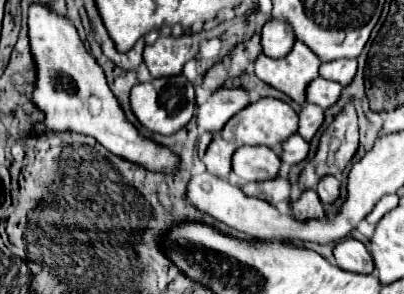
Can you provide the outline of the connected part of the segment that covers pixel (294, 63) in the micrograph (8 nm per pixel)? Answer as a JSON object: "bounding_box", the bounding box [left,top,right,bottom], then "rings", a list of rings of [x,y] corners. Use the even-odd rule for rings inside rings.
{"bounding_box":[255,41,319,105],"rings":[[[295,41],[293,51],[283,59],[259,55],[255,61],[255,75],[267,85],[289,95],[299,105],[305,105],[305,89],[313,79],[319,77],[319,65],[319,57],[315,57],[307,45]]]}

